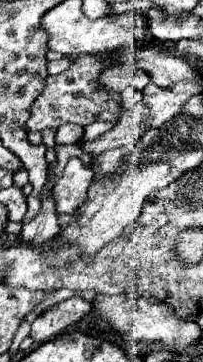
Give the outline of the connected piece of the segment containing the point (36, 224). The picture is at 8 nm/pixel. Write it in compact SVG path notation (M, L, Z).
M48 177L48 183L42 187L40 193L40 201L42 207L38 211L38 215L28 221L22 229L22 239L24 241L34 241L38 245L46 245L50 243L58 233L60 233L60 225L58 225L58 213L56 213L56 201L52 195L52 177Z

